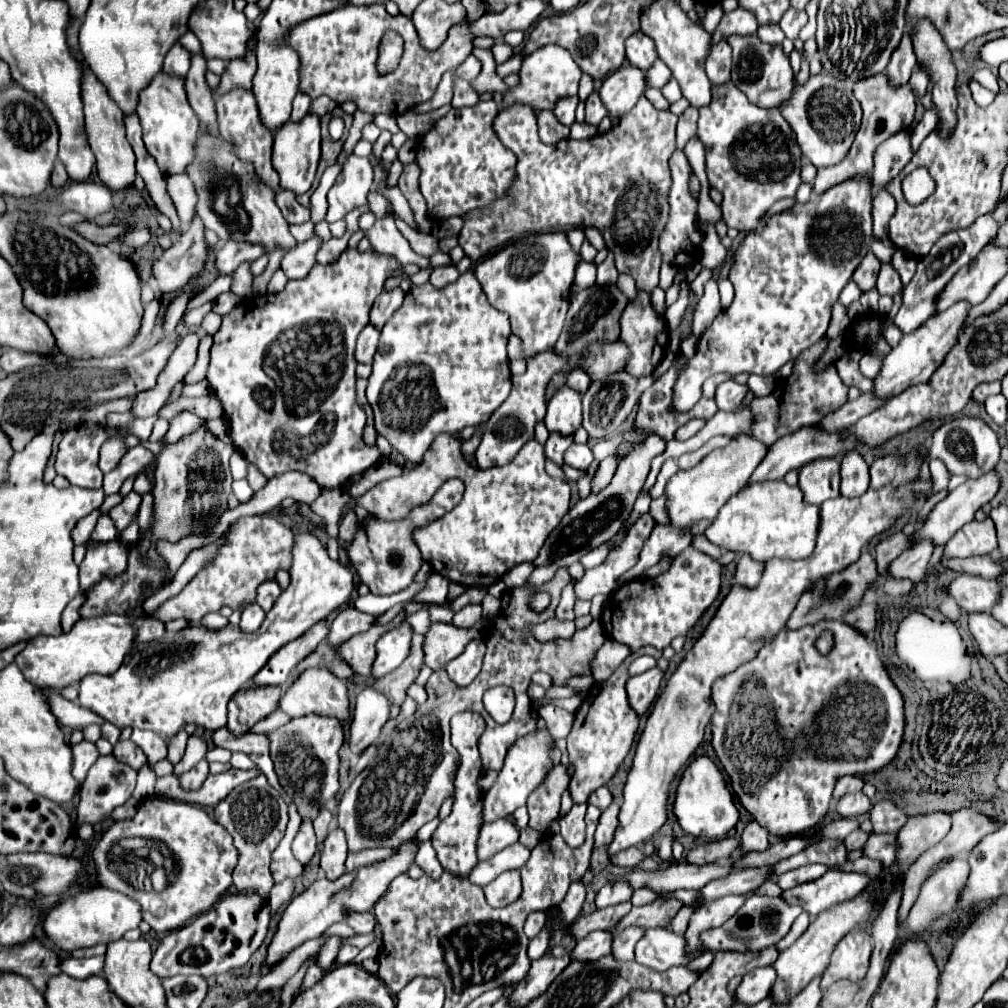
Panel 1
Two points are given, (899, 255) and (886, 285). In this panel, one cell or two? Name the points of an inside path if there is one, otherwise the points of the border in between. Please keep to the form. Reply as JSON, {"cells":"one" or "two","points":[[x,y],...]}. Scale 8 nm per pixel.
{"cells":"two","points":[[891,263],[891,265],[894,267],[894,270],[896,270],[896,272],[898,272],[898,274],[900,275],[900,280],[903,284],[903,287]]}

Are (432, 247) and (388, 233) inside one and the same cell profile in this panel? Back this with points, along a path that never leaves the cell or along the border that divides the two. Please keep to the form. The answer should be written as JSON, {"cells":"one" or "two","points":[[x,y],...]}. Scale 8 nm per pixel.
{"cells":"two","points":[[394,214],[396,226],[402,233],[402,236],[408,240],[412,250],[420,256],[430,258]]}

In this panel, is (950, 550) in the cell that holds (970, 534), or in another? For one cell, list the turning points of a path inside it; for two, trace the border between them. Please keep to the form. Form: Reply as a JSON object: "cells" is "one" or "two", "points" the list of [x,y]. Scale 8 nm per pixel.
{"cells":"one","points":[[972,546]]}

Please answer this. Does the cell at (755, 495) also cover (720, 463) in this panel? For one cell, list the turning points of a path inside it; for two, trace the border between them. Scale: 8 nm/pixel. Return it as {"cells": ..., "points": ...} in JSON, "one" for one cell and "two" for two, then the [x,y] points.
{"cells":"two","points":[[713,521],[716,519],[716,516],[718,516],[719,511],[729,502],[729,499],[733,498],[743,487],[746,486]]}

